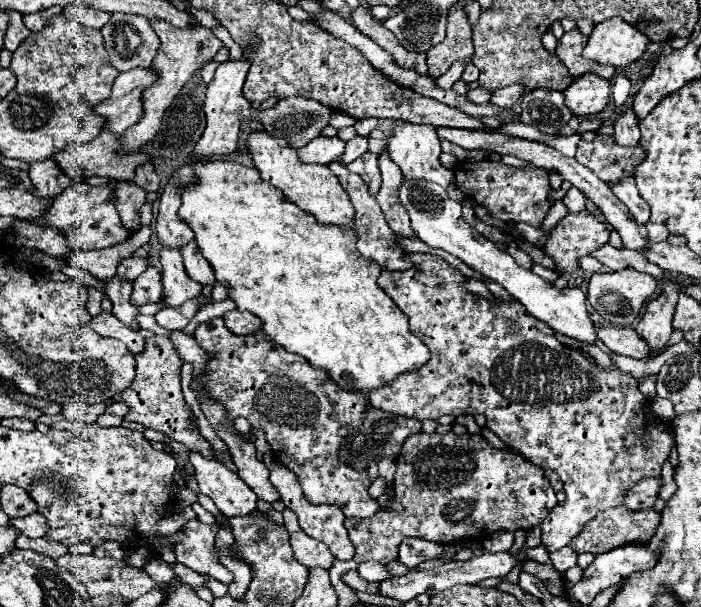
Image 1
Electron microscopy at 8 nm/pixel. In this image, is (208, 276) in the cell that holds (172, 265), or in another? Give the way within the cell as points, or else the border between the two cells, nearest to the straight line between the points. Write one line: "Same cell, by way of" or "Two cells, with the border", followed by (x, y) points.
Two cells, with the border (180, 248), (183, 257), (183, 264), (186, 268), (186, 273), (188, 273), (190, 279), (193, 279), (194, 281), (201, 283), (203, 286)

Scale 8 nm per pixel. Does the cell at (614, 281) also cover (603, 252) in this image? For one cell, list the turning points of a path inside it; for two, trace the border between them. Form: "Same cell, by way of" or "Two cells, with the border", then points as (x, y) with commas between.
Two cells, with the border (606, 270), (621, 271), (632, 268), (636, 269), (636, 271), (647, 273), (657, 280)

